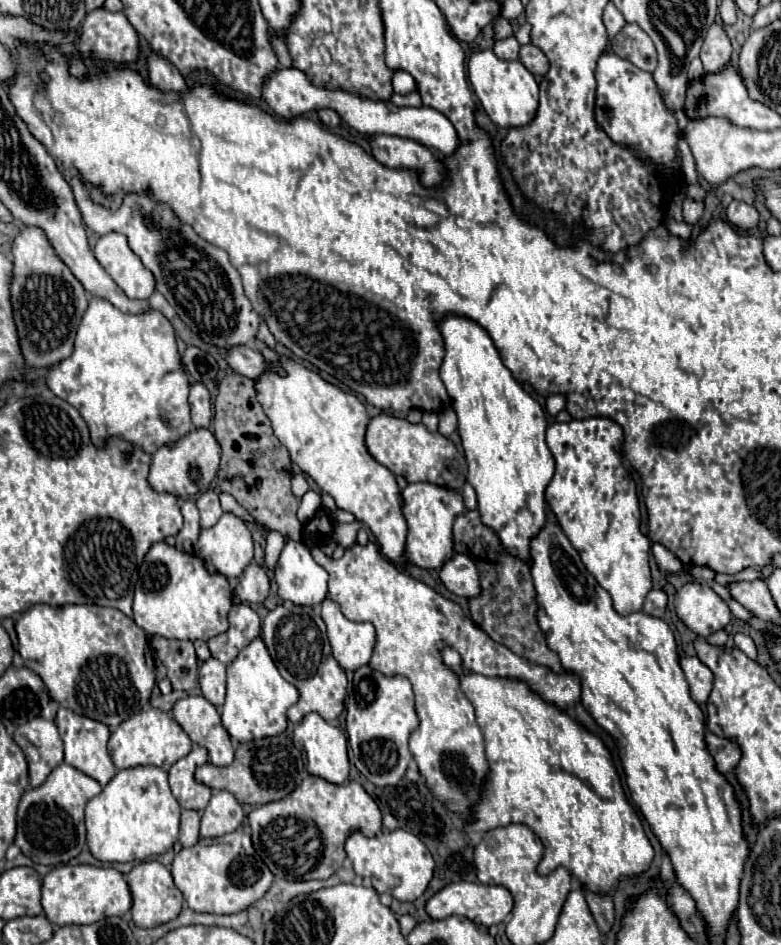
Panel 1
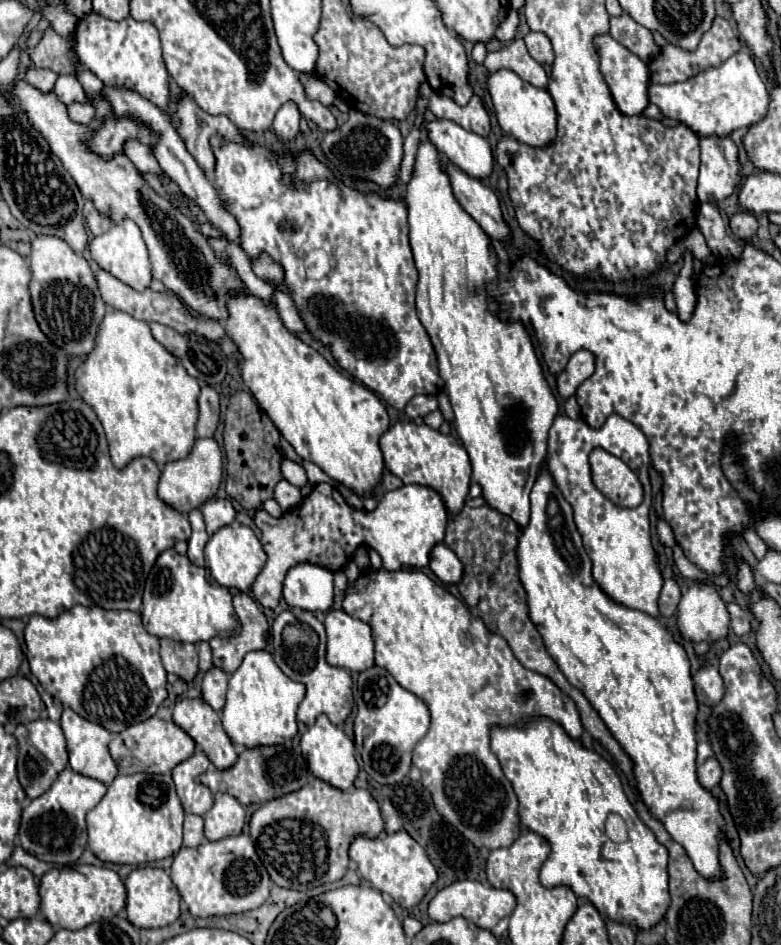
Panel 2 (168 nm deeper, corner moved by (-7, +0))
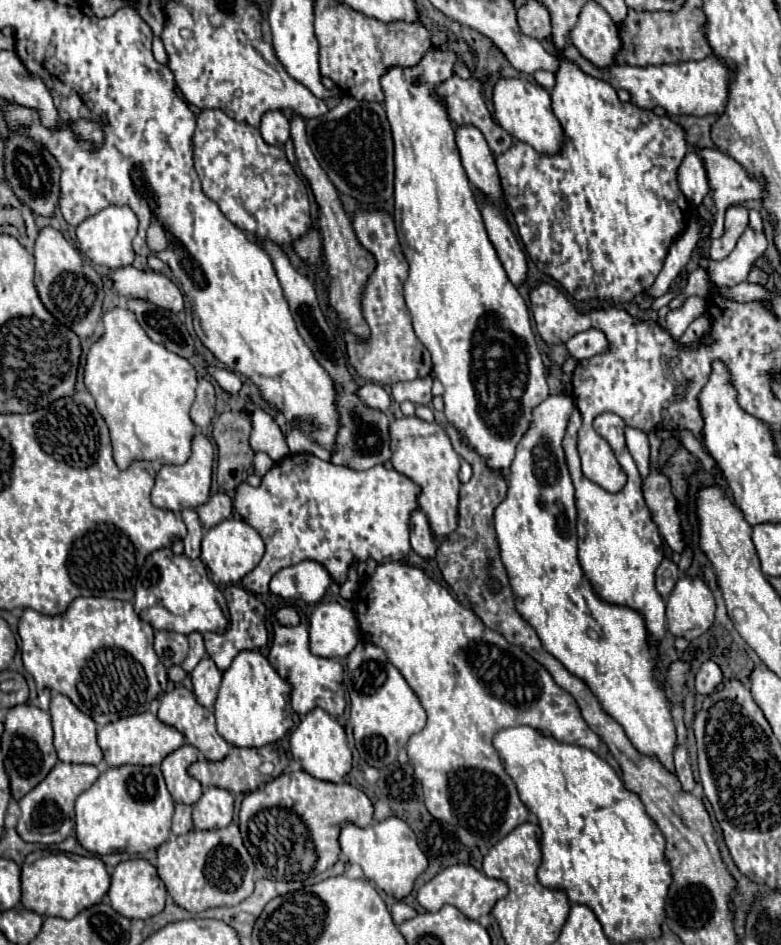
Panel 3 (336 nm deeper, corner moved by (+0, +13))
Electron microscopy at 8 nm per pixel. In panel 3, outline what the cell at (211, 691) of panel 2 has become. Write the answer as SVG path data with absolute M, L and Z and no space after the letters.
M205 656L191 672L191 680L193 680L193 692L195 692L197 700L205 708L211 708L215 704L215 698L219 692L221 670L215 666L215 662L209 656Z

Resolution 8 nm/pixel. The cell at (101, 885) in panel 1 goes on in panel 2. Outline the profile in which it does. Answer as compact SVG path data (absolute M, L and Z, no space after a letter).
M94 865L50 869L40 879L40 913L54 929L84 929L86 925L118 915L126 907L126 887L116 871Z

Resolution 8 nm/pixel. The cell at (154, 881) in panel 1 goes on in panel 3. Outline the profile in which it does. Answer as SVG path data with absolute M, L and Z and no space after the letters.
M135 858L135 860L125 860L119 862L115 872L111 874L111 888L109 888L109 900L113 910L117 910L119 914L125 914L125 918L151 918L155 914L159 914L165 908L165 900L167 900L167 888L163 884L163 880L157 874L157 868L153 864L149 864L143 858Z

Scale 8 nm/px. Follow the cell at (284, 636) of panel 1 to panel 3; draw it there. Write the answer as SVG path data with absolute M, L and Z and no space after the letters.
M299 624L299 626L277 626L273 630L273 642L269 650L269 662L277 668L277 672L289 680L293 692L291 692L291 706L297 714L307 714L313 708L323 708L331 716L339 716L345 710L345 692L343 692L343 666L337 660L321 658L311 654L309 648L309 626Z

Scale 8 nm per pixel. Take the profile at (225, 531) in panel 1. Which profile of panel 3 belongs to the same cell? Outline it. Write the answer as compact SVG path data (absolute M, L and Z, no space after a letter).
M227 518L205 532L201 546L201 560L209 568L209 576L215 584L239 584L241 578L259 564L263 552L265 544L255 528L251 528L245 520Z

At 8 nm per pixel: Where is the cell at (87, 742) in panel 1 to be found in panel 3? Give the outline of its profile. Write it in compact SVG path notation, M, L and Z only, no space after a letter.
M55 694L51 698L51 718L53 718L53 732L55 732L55 750L59 760L71 764L93 764L99 766L103 762L103 750L97 746L95 736L95 722L91 716L83 714L67 696Z

